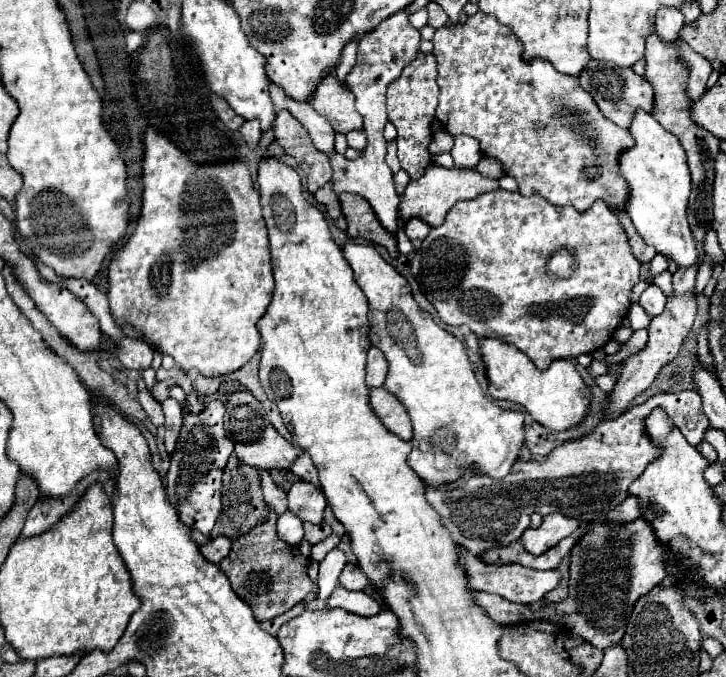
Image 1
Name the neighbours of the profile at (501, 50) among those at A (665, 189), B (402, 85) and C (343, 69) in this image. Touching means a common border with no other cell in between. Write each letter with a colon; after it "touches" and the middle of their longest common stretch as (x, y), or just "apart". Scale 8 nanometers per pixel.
A: touches (617, 166)
B: touches (437, 84)
C: apart

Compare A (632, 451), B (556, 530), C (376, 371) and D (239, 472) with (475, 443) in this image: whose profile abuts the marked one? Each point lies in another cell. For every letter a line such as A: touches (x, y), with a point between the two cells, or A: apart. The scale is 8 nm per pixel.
A: touches (477, 470)
B: apart
C: touches (385, 362)
D: apart

